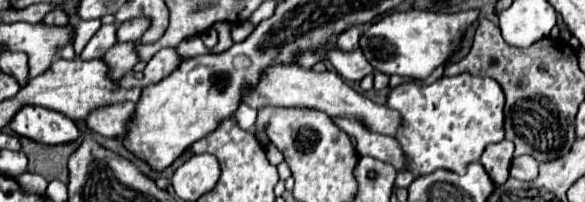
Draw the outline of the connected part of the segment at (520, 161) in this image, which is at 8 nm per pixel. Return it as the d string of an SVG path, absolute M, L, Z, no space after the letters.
M518 156L512 160L510 176L522 182L530 182L536 178L538 172L538 160L532 160L532 156Z

